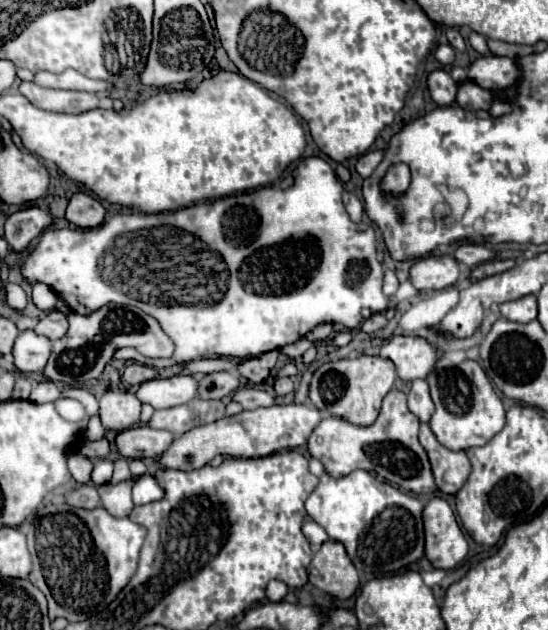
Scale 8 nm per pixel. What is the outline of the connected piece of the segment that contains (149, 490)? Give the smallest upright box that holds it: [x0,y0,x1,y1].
[133,473,165,505]

